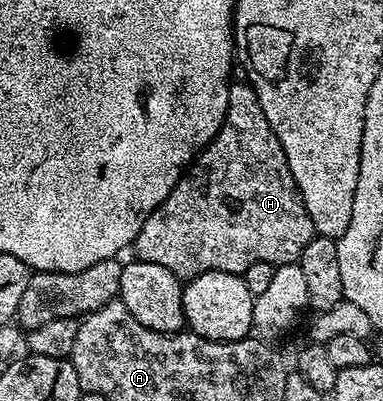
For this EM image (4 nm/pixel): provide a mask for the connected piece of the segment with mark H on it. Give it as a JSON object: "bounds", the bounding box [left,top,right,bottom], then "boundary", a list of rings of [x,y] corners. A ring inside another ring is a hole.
{"bounds":[134,80,317,279],"boundary":[[[233,80],[228,86],[228,110],[224,116],[222,127],[212,136],[212,141],[209,145],[204,146],[196,154],[192,164],[188,166],[184,176],[174,187],[174,191],[170,191],[170,195],[166,195],[164,202],[148,216],[146,223],[142,223],[142,231],[138,231],[134,242],[135,256],[139,260],[146,263],[158,263],[181,279],[191,279],[202,275],[206,271],[226,271],[227,273],[239,273],[242,275],[246,271],[246,267],[250,267],[254,263],[270,263],[277,267],[291,265],[299,262],[306,243],[310,243],[310,239],[317,236],[314,223],[306,211],[306,203],[302,199],[300,188],[294,183],[294,175],[290,171],[286,151],[282,151],[282,143],[278,139],[278,135],[274,135],[274,131],[266,119],[266,111],[262,111],[262,103],[258,103],[258,95],[254,91],[254,87],[249,85],[247,80],[239,80]]]}

